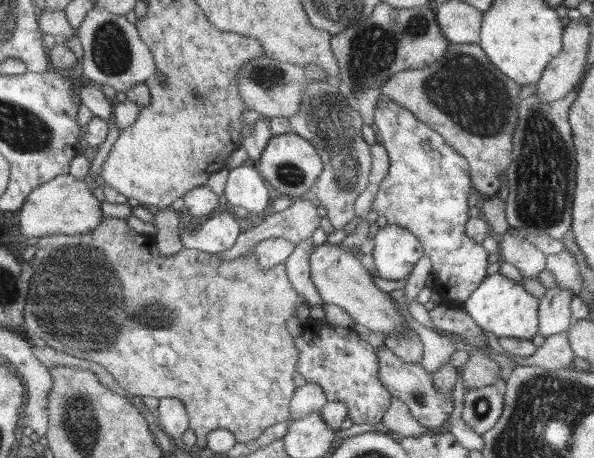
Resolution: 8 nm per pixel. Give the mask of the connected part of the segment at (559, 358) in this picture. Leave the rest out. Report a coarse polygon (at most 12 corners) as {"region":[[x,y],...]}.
{"region":[[567,332],[538,346],[534,355],[518,357],[521,365],[575,369]]}

